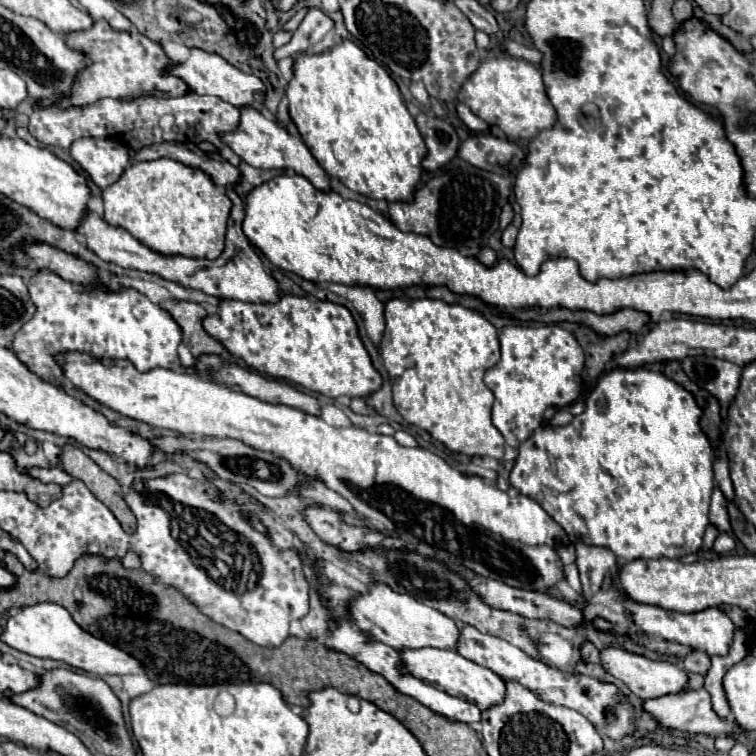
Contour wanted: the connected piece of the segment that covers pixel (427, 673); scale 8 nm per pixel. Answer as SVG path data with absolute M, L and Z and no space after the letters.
M420 648L420 650L400 650L400 674L410 674L422 682L432 684L438 690L444 690L450 696L458 696L462 700L468 700L476 704L480 710L486 710L494 704L500 704L504 700L506 688L498 674L492 670L466 660L464 656L456 654L454 650L440 650L440 648Z

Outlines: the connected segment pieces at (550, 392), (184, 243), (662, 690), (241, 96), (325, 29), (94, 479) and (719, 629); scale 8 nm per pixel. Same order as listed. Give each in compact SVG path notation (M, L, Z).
M558 324L550 326L506 326L500 332L502 358L492 366L484 384L494 394L492 424L504 436L506 444L518 448L536 428L542 426L542 414L546 408L566 408L580 396L580 368L584 364L584 352L576 338L560 328Z
M158 158L152 162L132 162L112 186L102 190L102 200L104 200L104 222L116 228L124 228L152 252L164 256L214 260L224 250L226 220L232 202L218 186L212 184L212 180L202 170L192 170L170 158Z
M608 646L604 650L600 650L600 662L604 666L604 670L608 674L612 674L614 678L622 680L638 698L658 698L658 696L664 696L664 694L676 694L676 692L682 692L686 688L686 672L672 664L672 662L666 662L666 660L650 660L646 656L640 656L640 654L632 654L624 648L614 648L614 646Z
M190 48L190 56L184 62L176 62L172 64L168 70L164 70L164 74L172 74L180 80L184 80L188 84L188 88L196 94L212 94L218 96L230 104L234 104L236 108L242 106L252 106L252 100L264 102L264 92L266 86L262 84L262 80L254 74L246 74L238 68L234 68L232 64L224 62L224 58L220 58L218 54L208 54L200 48Z
M312 8L312 10L308 10L304 20L300 22L298 30L292 34L292 40L286 46L274 50L274 58L282 60L288 56L304 54L310 44L322 40L322 36L332 32L332 30L334 30L334 22L322 10Z
M64 444L62 454L60 454L60 466L72 478L82 480L90 488L90 492L102 504L106 504L108 510L112 510L112 514L116 516L116 520L122 524L126 532L136 530L136 518L126 506L126 502L122 500L120 484L112 476L108 476L100 466L96 466L80 448L72 444Z
M624 600L624 606L640 630L644 630L648 634L658 634L664 640L678 642L678 644L692 644L692 648L704 650L706 654L712 654L712 656L724 656L724 654L728 654L728 650L732 646L736 626L720 608L706 608L696 614L680 614L680 612L664 610L660 606L638 604L632 600Z

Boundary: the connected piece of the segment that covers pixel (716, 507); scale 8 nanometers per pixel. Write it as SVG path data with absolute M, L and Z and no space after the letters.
M718 486L712 492L710 524L716 526L720 532L728 532L730 530L730 520L728 520L728 512L726 512L726 498L724 498L724 494L722 494L722 490Z

